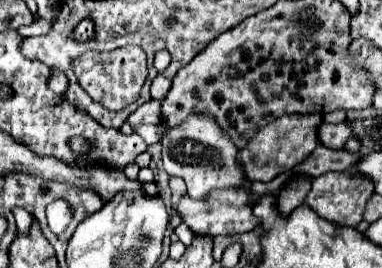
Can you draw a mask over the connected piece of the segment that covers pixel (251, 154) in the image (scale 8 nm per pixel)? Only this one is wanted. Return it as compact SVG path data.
M284 115L268 123L268 127L262 127L256 133L256 139L252 139L252 143L244 147L244 151L238 151L236 161L244 169L244 179L268 183L276 175L286 173L292 167L296 167L298 163L302 163L312 153L312 149L320 145L318 135L316 135L320 121L322 121L320 115Z

